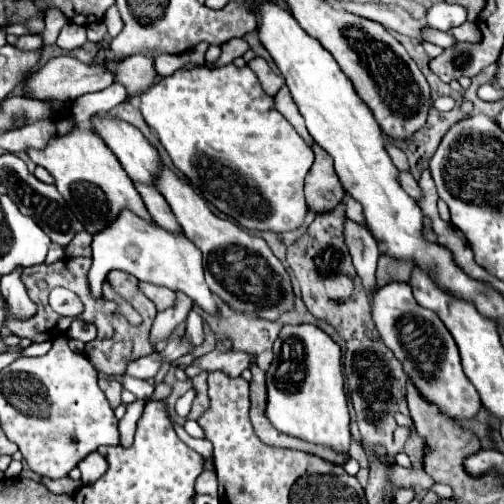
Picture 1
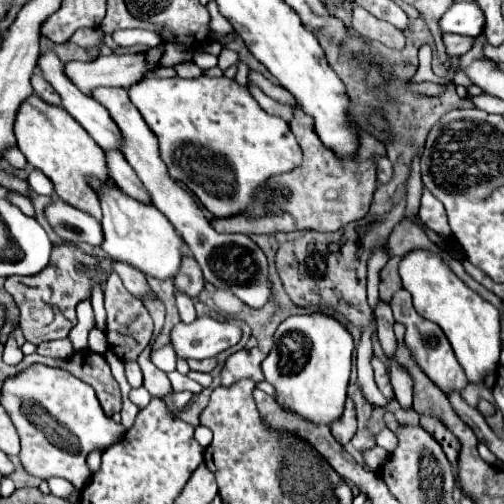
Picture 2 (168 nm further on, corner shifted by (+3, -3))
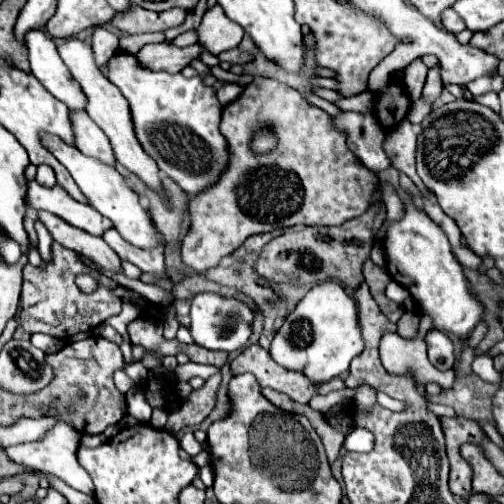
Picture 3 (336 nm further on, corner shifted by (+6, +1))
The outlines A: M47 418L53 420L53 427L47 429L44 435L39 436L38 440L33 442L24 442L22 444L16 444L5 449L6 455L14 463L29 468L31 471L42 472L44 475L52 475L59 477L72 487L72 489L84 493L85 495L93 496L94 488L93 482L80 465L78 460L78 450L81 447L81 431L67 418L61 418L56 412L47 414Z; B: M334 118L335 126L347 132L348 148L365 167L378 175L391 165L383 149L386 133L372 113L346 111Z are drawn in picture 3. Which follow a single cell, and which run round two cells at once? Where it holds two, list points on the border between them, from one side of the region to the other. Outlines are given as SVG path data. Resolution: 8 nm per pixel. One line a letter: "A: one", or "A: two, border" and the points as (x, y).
A: one
B: one

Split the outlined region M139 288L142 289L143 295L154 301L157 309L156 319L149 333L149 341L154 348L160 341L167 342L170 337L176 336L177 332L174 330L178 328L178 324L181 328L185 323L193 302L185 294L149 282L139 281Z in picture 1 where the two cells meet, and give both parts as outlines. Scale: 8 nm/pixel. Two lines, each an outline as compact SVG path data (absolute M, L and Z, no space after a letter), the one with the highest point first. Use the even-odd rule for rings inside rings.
M139 281L139 288L142 289L143 295L154 301L157 311L164 311L176 305L177 292L173 290L142 281Z
M177 293L176 305L164 311L157 311L156 319L152 323L149 333L151 347L154 348L160 341L167 342L170 337L176 336L174 332L185 323L188 313L190 313L193 302L185 294Z

